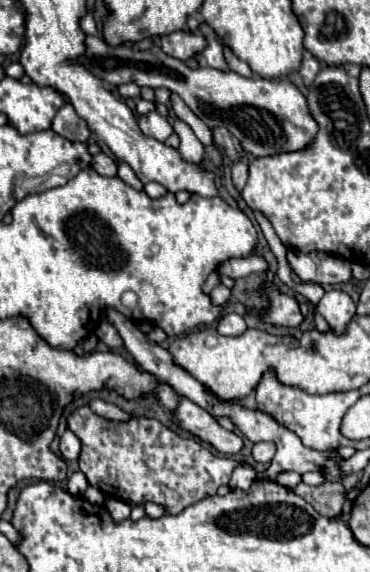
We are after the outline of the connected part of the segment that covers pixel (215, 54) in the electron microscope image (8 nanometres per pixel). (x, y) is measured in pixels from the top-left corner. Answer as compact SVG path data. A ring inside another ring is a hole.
M206 22L200 26L200 32L206 36L206 40L210 40L210 48L206 48L206 52L202 54L204 64L210 66L210 68L216 68L220 72L230 72L230 68L226 64L226 58L222 54L222 44L220 44L218 36L212 32L212 28Z

